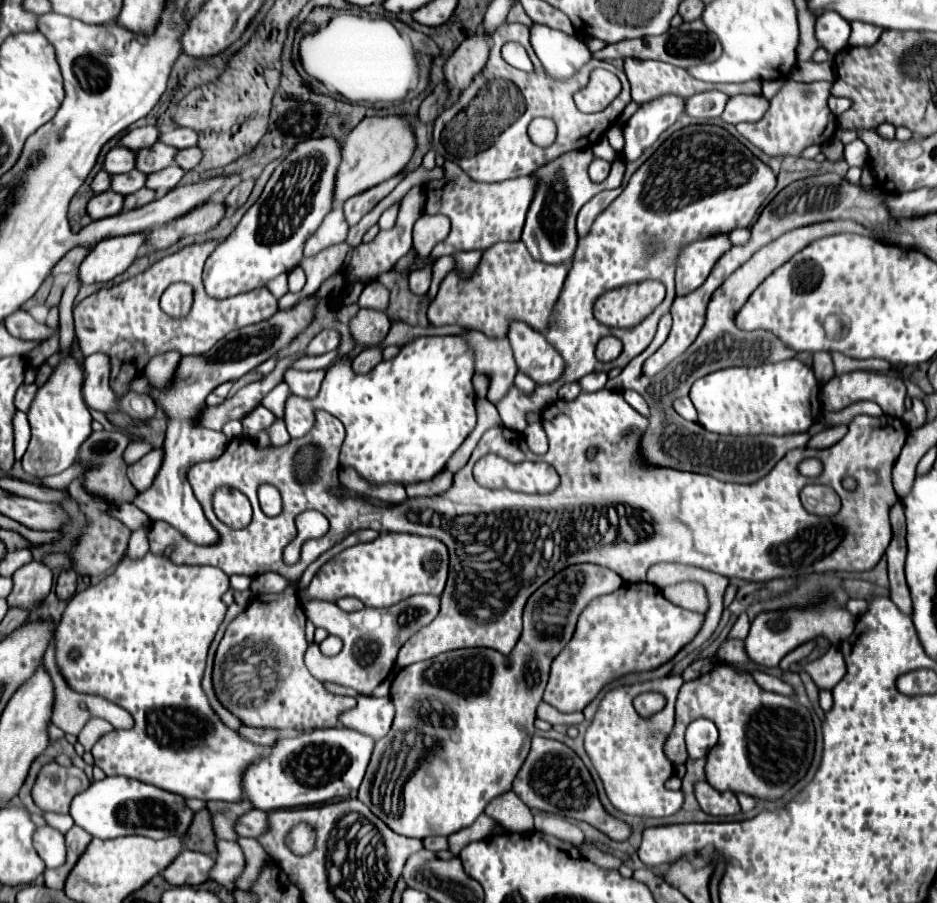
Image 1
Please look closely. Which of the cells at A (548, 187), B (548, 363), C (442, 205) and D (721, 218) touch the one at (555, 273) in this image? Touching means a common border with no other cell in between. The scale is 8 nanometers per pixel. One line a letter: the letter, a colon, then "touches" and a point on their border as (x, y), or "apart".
A: touches (540, 260)
B: touches (525, 322)
C: touches (501, 241)
D: touches (557, 298)

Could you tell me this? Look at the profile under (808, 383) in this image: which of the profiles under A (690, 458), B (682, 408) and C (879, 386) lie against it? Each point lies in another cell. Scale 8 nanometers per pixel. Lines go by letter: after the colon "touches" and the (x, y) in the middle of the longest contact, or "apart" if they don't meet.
A: touches (747, 434)
B: touches (694, 406)
C: touches (820, 399)

